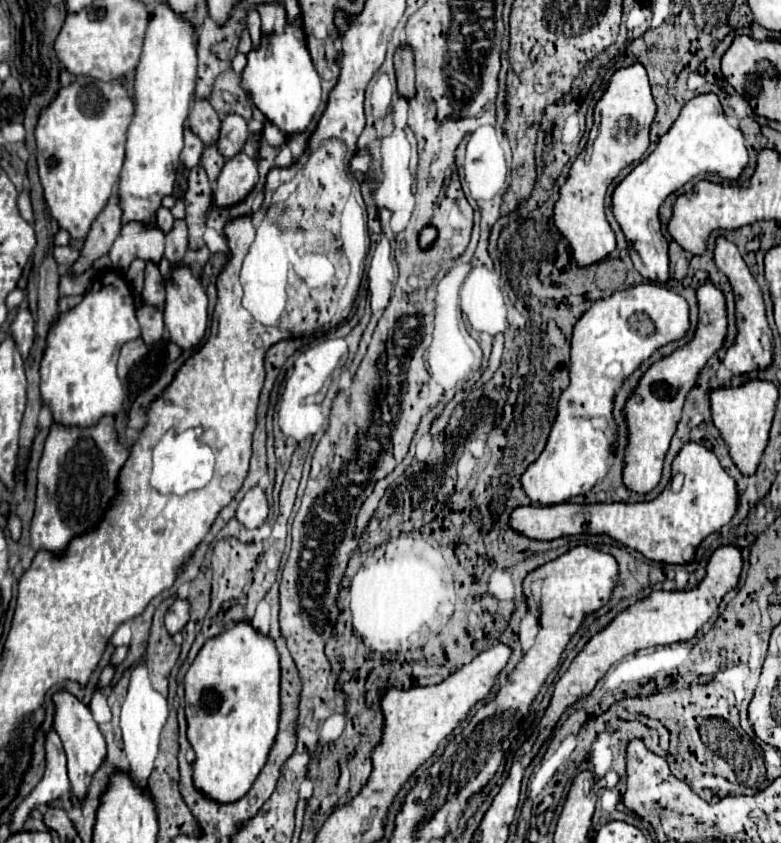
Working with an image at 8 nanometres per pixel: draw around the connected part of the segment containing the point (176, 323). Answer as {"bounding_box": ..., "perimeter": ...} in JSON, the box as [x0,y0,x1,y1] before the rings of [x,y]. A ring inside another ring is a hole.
{"bounding_box":[165,267,207,351],"perimeter":[[[179,267],[171,271],[173,277],[167,283],[167,305],[165,305],[165,325],[169,329],[171,341],[177,343],[183,351],[195,349],[201,345],[207,331],[207,295],[197,281],[197,277],[187,269]]]}

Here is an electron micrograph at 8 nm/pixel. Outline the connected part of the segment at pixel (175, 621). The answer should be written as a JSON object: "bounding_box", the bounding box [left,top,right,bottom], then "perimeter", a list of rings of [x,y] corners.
{"bounding_box":[165,599,189,635],"perimeter":[[[177,599],[171,609],[165,615],[165,625],[171,635],[181,631],[189,621],[189,601],[187,599]]]}

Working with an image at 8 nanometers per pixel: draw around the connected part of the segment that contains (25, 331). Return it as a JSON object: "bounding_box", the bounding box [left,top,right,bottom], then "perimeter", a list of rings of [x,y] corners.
{"bounding_box":[11,309,33,359],"perimeter":[[[19,309],[13,325],[11,325],[11,335],[15,337],[15,343],[19,345],[19,351],[21,351],[21,357],[25,359],[33,347],[33,317],[27,309]]]}

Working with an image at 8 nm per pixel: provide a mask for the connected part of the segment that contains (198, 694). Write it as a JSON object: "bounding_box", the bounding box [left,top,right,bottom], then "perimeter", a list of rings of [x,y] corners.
{"bounding_box":[185,621,281,803],"perimeter":[[[239,621],[223,633],[207,639],[197,653],[185,675],[185,713],[189,725],[187,737],[195,749],[193,781],[199,791],[207,793],[207,797],[219,803],[239,801],[261,773],[279,729],[279,681],[281,667],[275,641],[269,635],[261,635],[257,629],[253,629],[249,621]]]}

